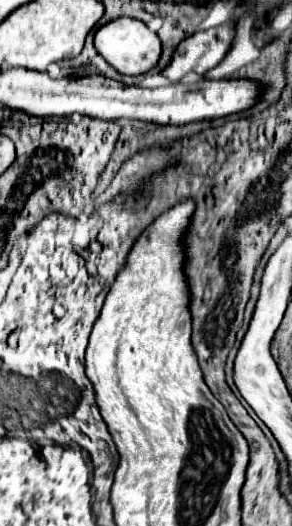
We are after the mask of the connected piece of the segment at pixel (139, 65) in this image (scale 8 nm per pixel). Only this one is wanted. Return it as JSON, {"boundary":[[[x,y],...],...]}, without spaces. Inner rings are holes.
{"boundary":[[[115,18],[103,24],[95,32],[93,44],[95,44],[97,54],[103,56],[105,62],[109,62],[119,74],[129,74],[129,76],[145,74],[159,62],[159,56],[161,56],[161,42],[157,34],[151,32],[143,22],[135,18]]]}

